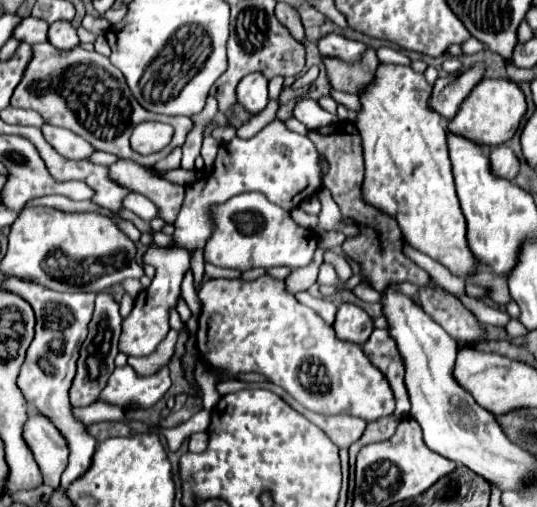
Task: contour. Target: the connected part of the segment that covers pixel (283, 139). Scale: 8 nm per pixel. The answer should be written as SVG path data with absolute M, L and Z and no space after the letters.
M279 120L267 124L259 134L249 140L233 138L219 148L213 174L186 187L179 216L173 222L175 232L171 248L185 248L189 254L193 254L195 250L203 250L215 228L209 218L209 208L227 202L235 194L257 190L283 210L293 210L301 204L301 200L313 196L321 188L321 180L323 172L319 152L313 142L303 134L287 130Z

